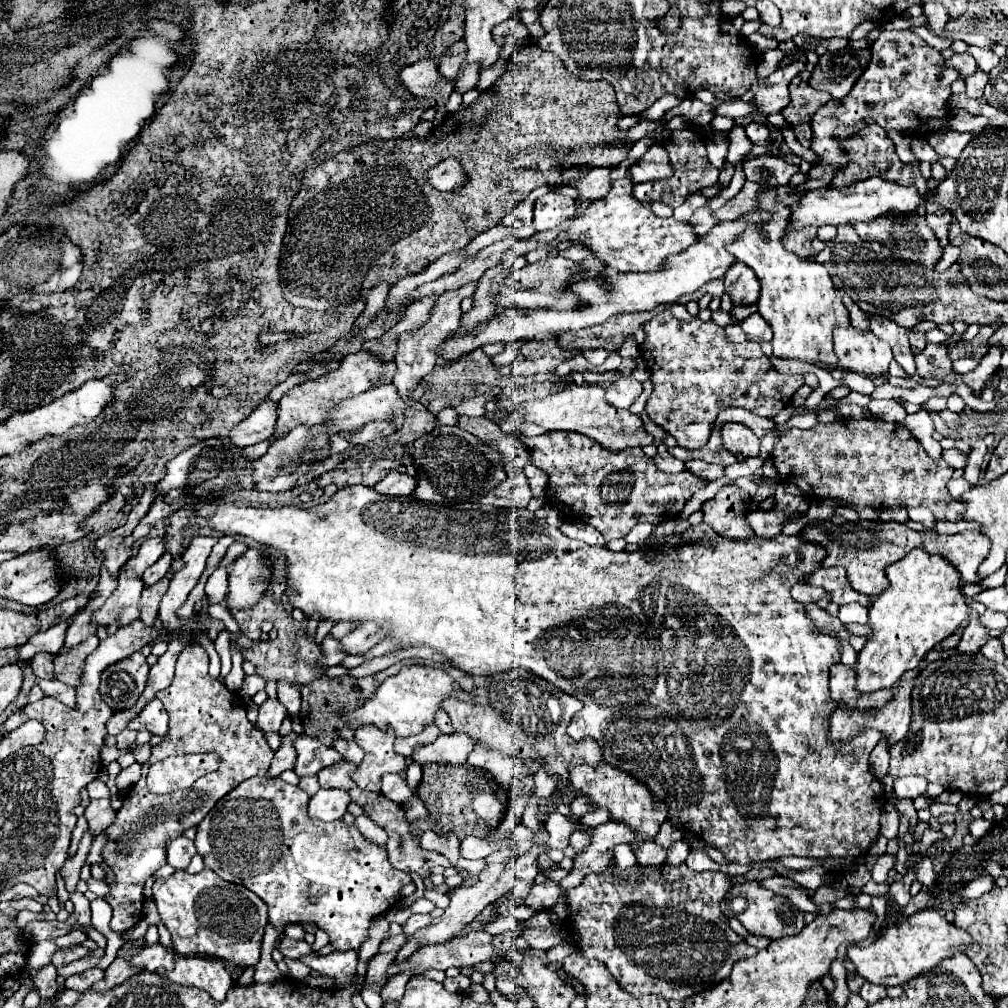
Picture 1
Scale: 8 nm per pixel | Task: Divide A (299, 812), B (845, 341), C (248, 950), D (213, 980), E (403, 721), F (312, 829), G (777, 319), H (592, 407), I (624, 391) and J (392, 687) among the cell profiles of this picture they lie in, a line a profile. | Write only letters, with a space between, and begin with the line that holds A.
A F
B
C
D
E J
G
H
I

